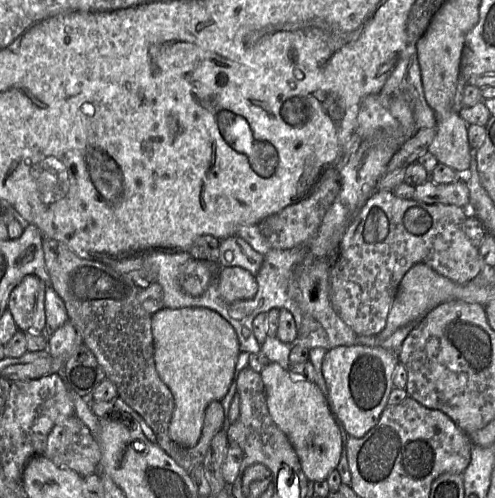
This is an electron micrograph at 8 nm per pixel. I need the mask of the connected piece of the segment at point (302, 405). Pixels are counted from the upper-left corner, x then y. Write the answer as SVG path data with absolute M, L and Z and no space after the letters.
M270 362L261 371L260 375L265 385L270 416L293 446L305 476L312 482L326 480L329 473L337 468L342 452L340 430L328 399L325 398L315 382L294 376L288 369L284 369L277 362Z

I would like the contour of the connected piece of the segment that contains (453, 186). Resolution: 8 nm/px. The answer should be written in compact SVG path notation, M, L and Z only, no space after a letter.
M463 176L449 184L435 183L430 178L415 187L414 199L426 204L446 204L469 210L469 189Z

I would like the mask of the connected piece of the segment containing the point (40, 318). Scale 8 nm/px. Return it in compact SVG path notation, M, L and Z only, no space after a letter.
M26 275L11 291L7 309L19 330L45 333L45 283L37 276Z

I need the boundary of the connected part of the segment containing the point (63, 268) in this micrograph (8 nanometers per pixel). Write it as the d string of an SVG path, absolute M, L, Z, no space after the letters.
M43 236L42 248L51 285L65 304L68 320L79 330L83 343L95 355L106 378L115 384L118 397L143 418L153 431L156 443L185 471L203 464L212 438L223 427L223 405L221 401L212 401L207 406L201 437L195 446L184 447L171 439L169 425L174 398L156 369L152 314L138 301L140 287L110 265L81 258L55 239Z

